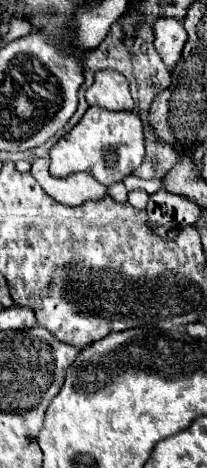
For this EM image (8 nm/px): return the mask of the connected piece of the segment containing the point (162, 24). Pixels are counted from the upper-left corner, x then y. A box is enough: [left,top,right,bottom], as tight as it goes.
[154,18,186,68]

